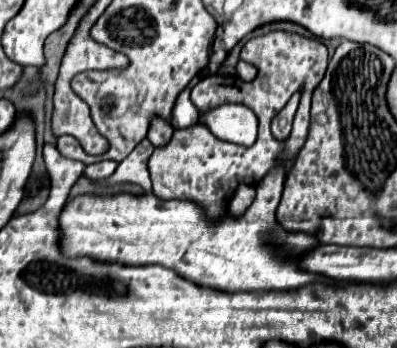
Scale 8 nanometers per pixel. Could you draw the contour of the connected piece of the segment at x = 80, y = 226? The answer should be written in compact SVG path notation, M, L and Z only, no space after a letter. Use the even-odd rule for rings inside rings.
M144 139L139 143L115 169L115 173L111 177L107 177L107 185L119 185L119 183L133 183L140 186L144 191L143 197L133 197L133 195L113 195L113 197L95 197L95 195L81 195L73 201L69 201L59 217L61 223L61 247L69 257L75 255L91 255L97 257L99 261L109 261L109 263L117 263L117 261L143 261L143 263L133 263L133 265L163 265L167 269L177 271L181 277L203 285L203 287L213 287L219 291L281 291L281 289L297 289L303 287L307 283L315 283L315 281L325 281L325 283L333 283L327 281L325 277L313 275L313 273L305 273L297 267L297 255L301 255L303 251L311 249L317 245L317 239L305 233L289 233L283 231L283 227L277 223L275 219L275 207L279 205L281 199L281 191L283 191L283 181L285 181L285 171L279 171L279 167L275 167L275 171L269 171L257 185L257 197L253 201L253 205L247 209L245 215L233 219L233 217L225 217L221 221L221 225L213 225L207 221L207 217L203 215L203 211L199 209L199 205L191 203L191 201L163 201L157 199L152 192L152 182L148 169L148 160L154 151L154 146L148 139ZM279 243L279 247L287 249L293 253L291 259L287 257L275 257L275 245Z

